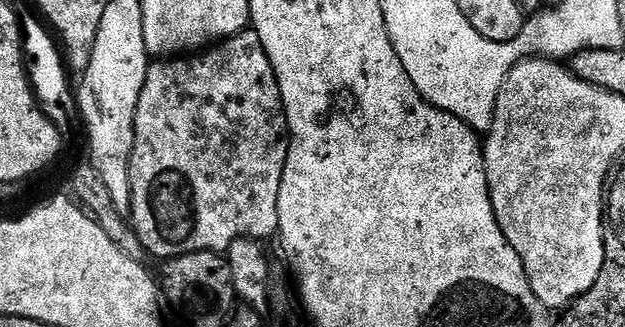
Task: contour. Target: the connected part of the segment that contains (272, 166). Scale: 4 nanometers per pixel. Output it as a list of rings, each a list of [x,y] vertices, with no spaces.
[[[253,30],[237,32],[197,54],[186,58],[158,58],[146,69],[144,90],[140,90],[140,102],[136,106],[134,123],[134,149],[130,155],[130,211],[134,231],[151,257],[183,256],[193,252],[229,253],[230,247],[237,240],[256,240],[277,237],[278,203],[280,202],[280,178],[284,178],[284,166],[290,149],[290,133],[286,127],[286,111],[272,70],[268,54]]]

